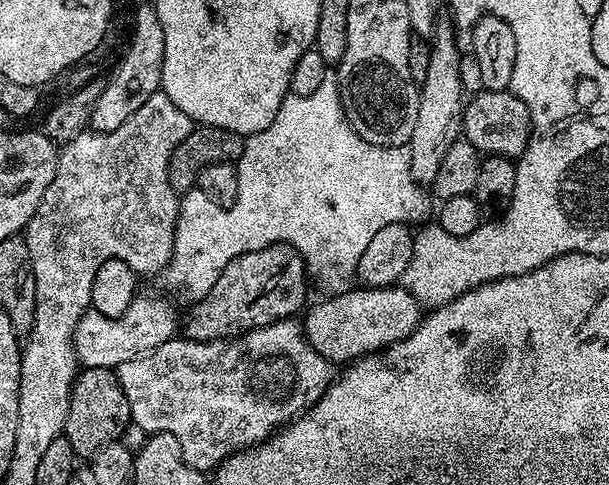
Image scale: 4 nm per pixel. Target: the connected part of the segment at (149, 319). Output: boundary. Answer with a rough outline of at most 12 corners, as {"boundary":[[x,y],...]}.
{"boundary":[[135,296],[74,332],[79,366],[117,370],[175,336],[173,307]]}

